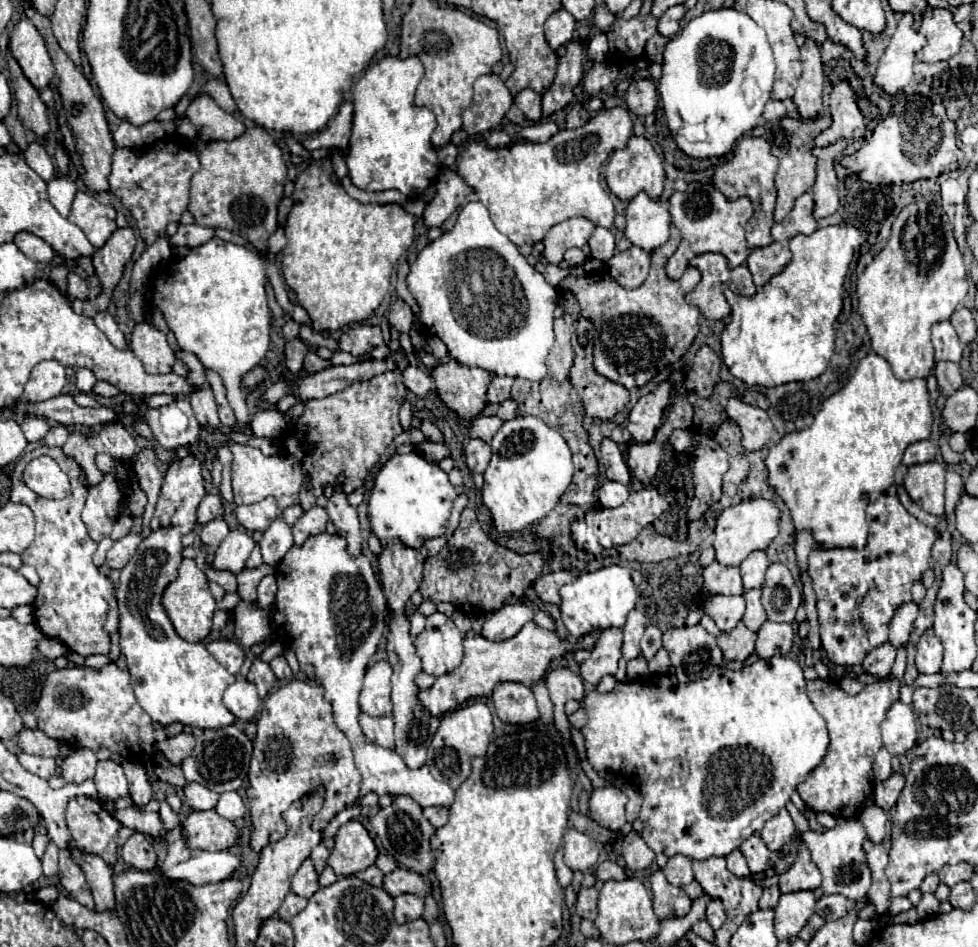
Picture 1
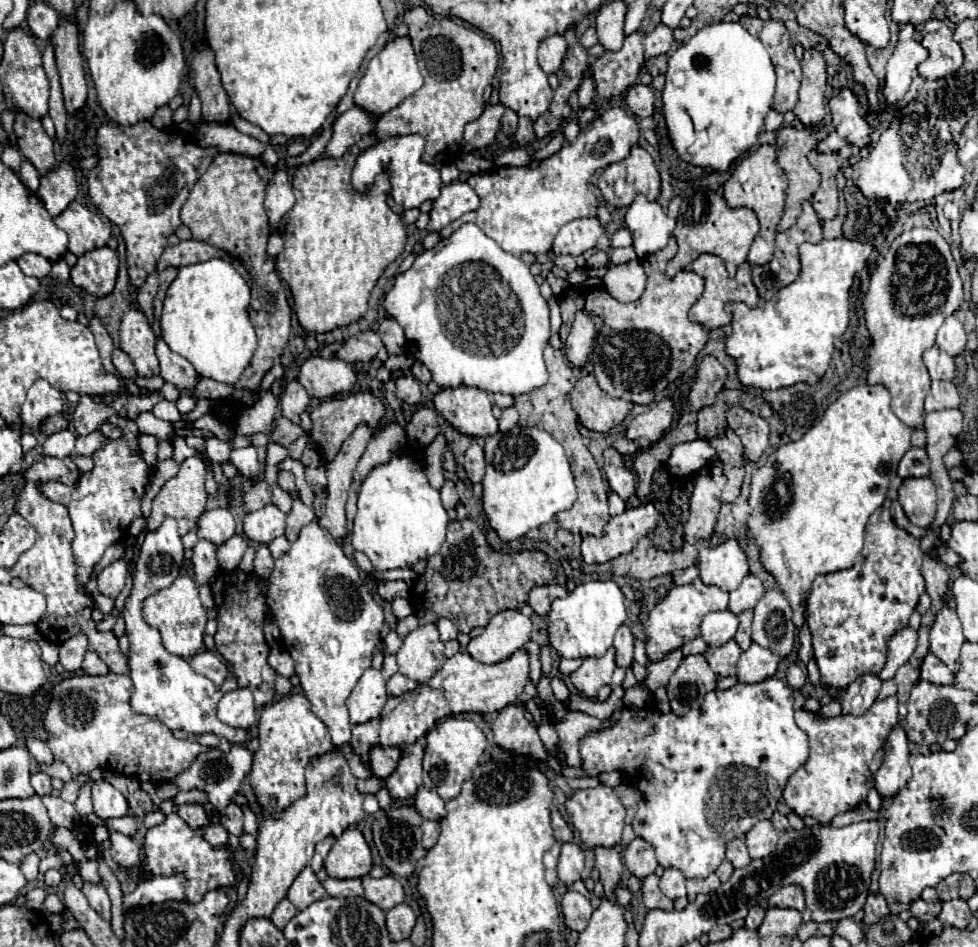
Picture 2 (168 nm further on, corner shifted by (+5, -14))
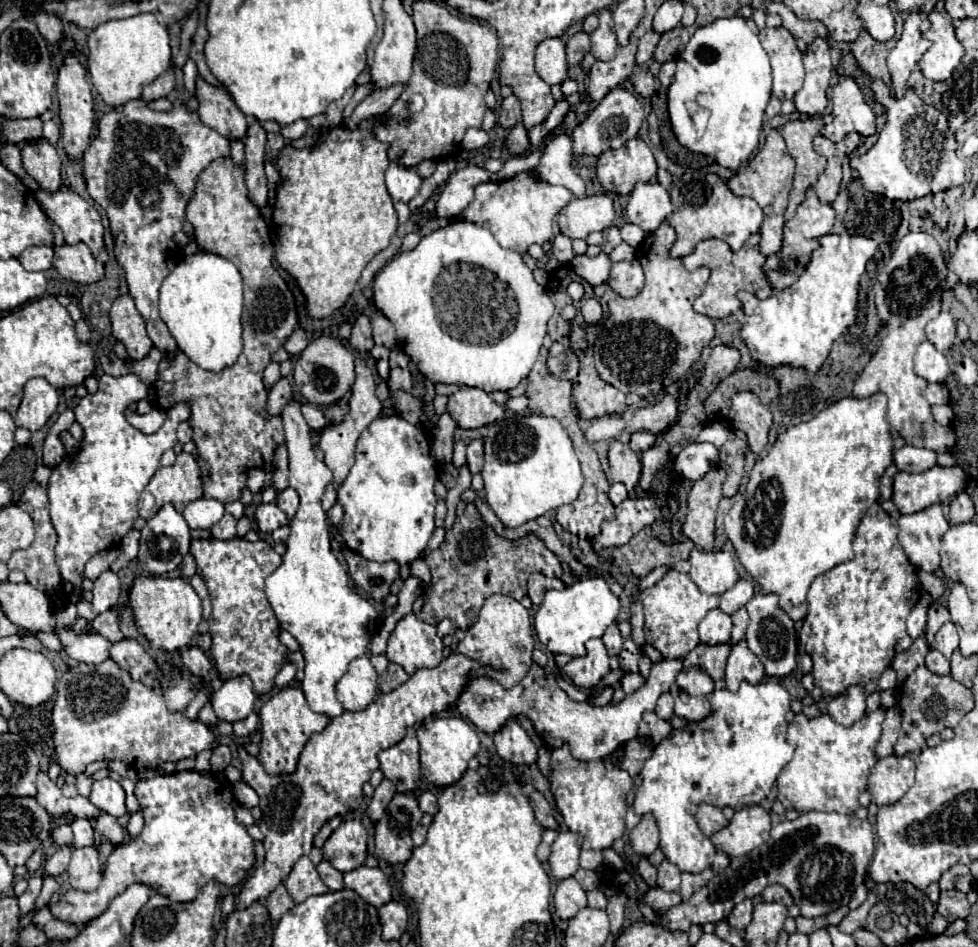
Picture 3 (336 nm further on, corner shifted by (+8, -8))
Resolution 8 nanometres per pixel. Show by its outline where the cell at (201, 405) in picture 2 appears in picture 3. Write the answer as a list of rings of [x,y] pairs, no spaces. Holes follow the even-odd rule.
[[[136,375],[98,379],[100,387],[94,395],[86,395],[74,407],[76,423],[84,429],[84,439],[76,455],[66,455],[60,465],[52,469],[48,481],[50,517],[58,533],[56,561],[62,577],[72,583],[74,591],[82,593],[84,565],[102,549],[118,547],[122,537],[138,519],[138,497],[158,469],[160,455],[174,447],[176,427],[192,417],[190,403],[180,405],[180,419],[166,421],[154,435],[144,435],[134,429],[124,411],[130,403],[146,397],[148,387]]]

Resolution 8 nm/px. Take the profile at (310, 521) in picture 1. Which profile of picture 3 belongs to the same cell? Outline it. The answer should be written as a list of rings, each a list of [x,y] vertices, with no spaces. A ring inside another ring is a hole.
[[[292,487],[284,489],[284,491],[278,495],[276,505],[278,505],[278,507],[288,515],[288,519],[292,521],[292,517],[294,517],[294,515],[296,515],[296,511],[298,511],[298,505],[300,505],[298,493],[296,493]]]

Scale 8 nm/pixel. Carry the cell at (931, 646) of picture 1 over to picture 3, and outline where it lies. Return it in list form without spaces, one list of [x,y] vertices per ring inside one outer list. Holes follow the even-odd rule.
[[[930,649],[926,655],[926,667],[936,675],[950,675],[950,661],[936,649]]]

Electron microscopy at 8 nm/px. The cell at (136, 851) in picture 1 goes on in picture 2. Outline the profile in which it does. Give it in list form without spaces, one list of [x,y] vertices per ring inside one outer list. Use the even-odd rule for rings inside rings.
[[[111,831],[109,841],[111,841],[109,853],[115,859],[115,863],[119,863],[123,867],[129,867],[129,869],[137,867],[141,863],[141,849],[131,837]]]

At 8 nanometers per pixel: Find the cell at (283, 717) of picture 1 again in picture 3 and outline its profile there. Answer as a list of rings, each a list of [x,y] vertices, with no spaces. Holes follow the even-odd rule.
[[[286,687],[280,689],[278,693],[274,693],[260,709],[260,733],[262,733],[262,741],[260,741],[260,755],[258,761],[262,763],[262,767],[266,769],[266,773],[272,775],[288,775],[296,771],[298,765],[298,757],[306,745],[306,741],[310,739],[310,735],[324,731],[324,727],[328,725],[328,717],[314,713],[306,699],[302,689],[298,687]]]

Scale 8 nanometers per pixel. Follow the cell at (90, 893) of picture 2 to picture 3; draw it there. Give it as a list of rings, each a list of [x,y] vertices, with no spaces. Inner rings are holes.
[[[96,847],[76,849],[68,865],[68,875],[70,875],[70,885],[74,889],[86,891],[86,893],[96,891],[102,881],[100,859],[98,859]]]

